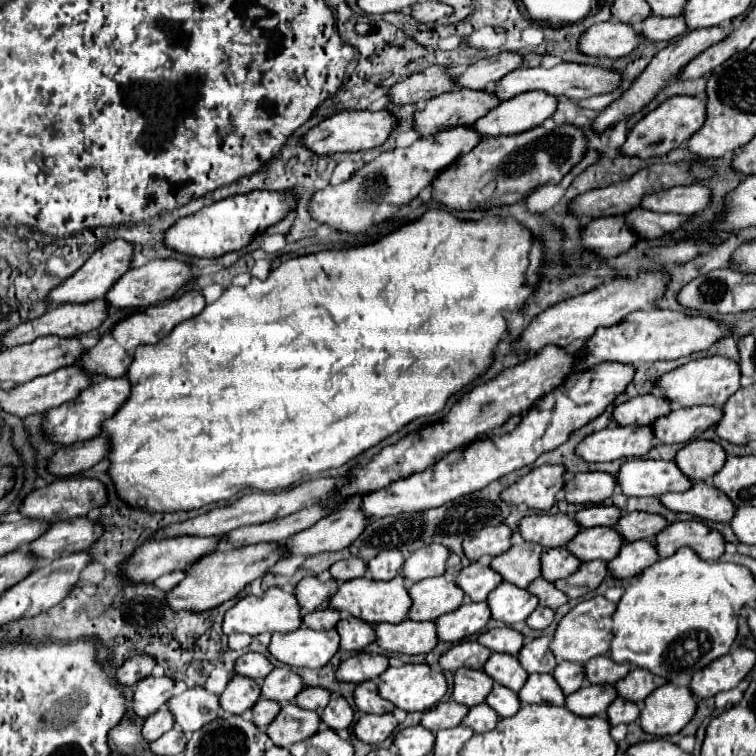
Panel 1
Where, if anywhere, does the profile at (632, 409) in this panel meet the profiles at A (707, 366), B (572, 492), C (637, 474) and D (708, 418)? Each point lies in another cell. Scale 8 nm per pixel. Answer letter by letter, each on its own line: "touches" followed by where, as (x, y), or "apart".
A: touches (667, 401)
B: apart
C: apart
D: touches (661, 415)

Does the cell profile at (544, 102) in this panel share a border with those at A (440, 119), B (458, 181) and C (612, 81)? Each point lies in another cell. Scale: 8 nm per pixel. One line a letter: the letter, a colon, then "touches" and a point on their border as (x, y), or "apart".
A: touches (484, 115)
B: touches (513, 133)
C: touches (530, 91)

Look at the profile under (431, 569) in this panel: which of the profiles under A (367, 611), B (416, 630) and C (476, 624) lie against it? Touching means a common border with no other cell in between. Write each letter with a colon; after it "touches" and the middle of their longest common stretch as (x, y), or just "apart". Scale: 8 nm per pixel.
A: touches (404, 580)
B: apart
C: apart

